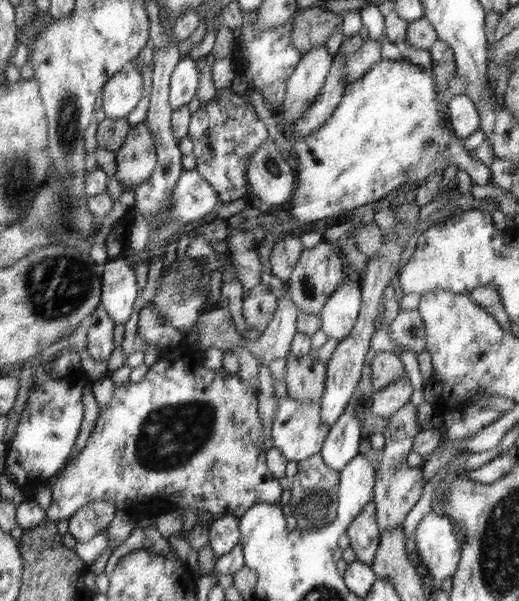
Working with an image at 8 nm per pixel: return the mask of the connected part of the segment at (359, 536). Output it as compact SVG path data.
M372 501L354 518L346 529L350 547L360 562L371 565L376 560L377 549L381 544L381 527L377 523L376 504Z

